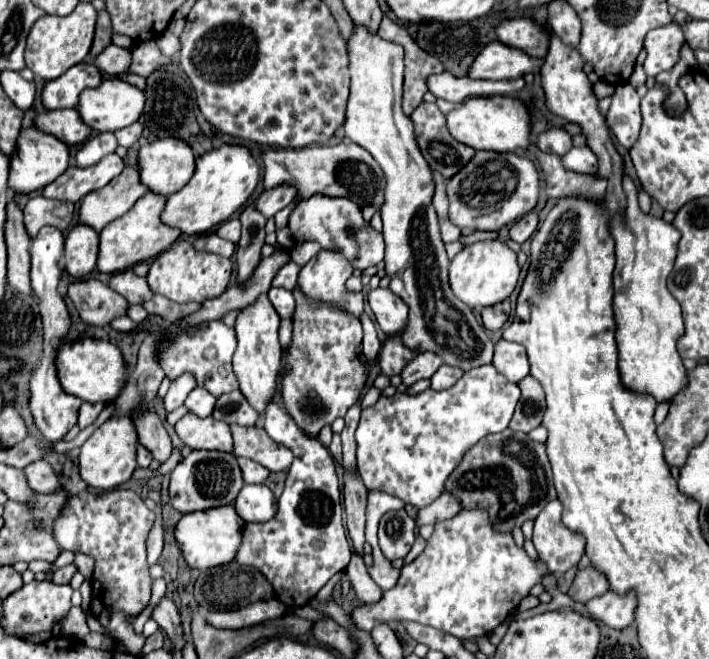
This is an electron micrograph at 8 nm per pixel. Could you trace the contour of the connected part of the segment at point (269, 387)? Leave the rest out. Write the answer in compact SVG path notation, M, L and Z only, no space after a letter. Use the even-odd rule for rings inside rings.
M259 295L259 299L245 307L235 323L237 333L237 351L233 355L233 371L237 375L237 381L241 385L241 393L249 401L249 405L263 415L267 405L275 399L277 393L277 375L281 367L281 345L279 345L279 315L269 303L267 295Z

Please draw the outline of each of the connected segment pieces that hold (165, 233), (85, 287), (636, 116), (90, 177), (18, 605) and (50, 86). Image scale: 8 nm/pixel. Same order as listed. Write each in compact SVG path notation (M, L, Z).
M145 193L133 207L127 211L123 217L111 221L103 231L99 233L99 259L97 259L97 269L101 273L119 273L123 269L131 269L137 263L149 261L157 257L161 251L171 247L179 239L179 229L171 229L169 225L163 225L161 221L161 211L165 209L167 195L157 195L157 193Z
M99 279L75 281L67 289L79 317L89 325L105 327L111 319L125 315L127 301Z
M629 83L617 85L617 89L611 97L607 125L625 149L631 149L631 145L637 141L639 129L641 129L639 95Z
M115 153L103 157L99 163L87 169L79 169L71 165L61 177L57 177L57 181L53 181L43 189L43 197L77 203L87 193L105 187L111 179L115 179L123 171L123 167L125 167L123 159Z
M31 581L29 585L23 585L11 593L11 597L3 599L3 633L17 639L39 633L49 633L53 637L53 627L63 621L71 609L71 593L73 589L69 585L57 585L53 581Z
M79 63L71 67L63 77L47 81L41 91L41 103L47 111L69 109L79 105L79 93L87 87L97 87L103 81L103 73L89 63Z

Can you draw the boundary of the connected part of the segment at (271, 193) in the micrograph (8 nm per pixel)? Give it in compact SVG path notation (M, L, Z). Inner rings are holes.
M281 185L275 189L267 189L259 195L259 199L255 201L255 209L259 209L259 213L263 213L263 217L273 217L279 209L287 207L295 197L295 189Z

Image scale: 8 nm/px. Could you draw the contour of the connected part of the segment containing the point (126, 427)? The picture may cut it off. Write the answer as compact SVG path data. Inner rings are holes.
M117 417L117 419L105 421L81 447L81 453L79 453L81 479L89 487L99 491L117 489L119 485L127 483L133 477L133 471L137 469L135 451L137 451L137 433L135 433L133 421L129 417Z

